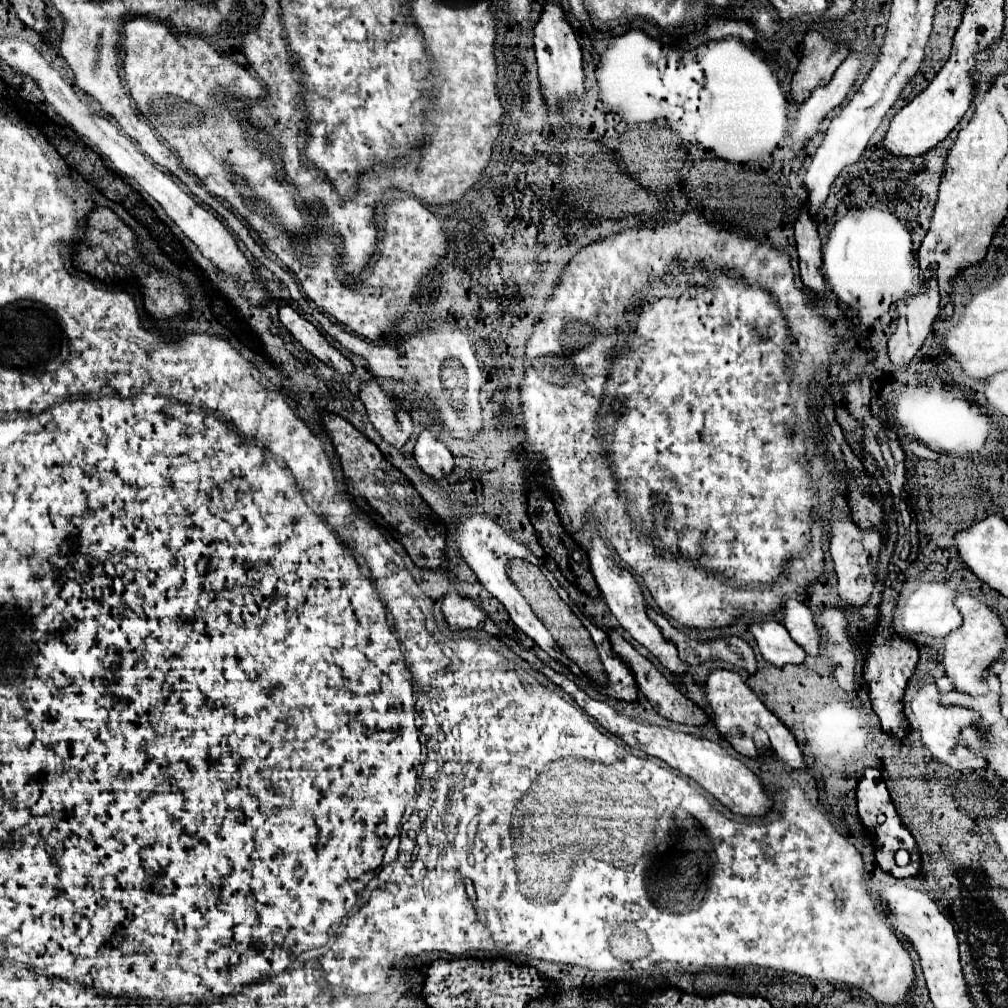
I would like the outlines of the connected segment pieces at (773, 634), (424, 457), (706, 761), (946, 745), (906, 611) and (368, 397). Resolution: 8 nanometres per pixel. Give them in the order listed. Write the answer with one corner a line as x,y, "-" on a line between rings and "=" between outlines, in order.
759,621
759,627
753,627
751,623
749,631
753,633
761,655
777,667
787,663
799,665
807,657
805,651
797,643
793,643
791,635
777,621
=
425,425
415,443
415,461
431,477
441,479
453,471
453,455
433,433
433,425
=
513,643
511,645
513,651
523,657
525,661
531,663
533,669
545,673
553,683
557,683
565,693
569,693
577,705
581,709
585,709
591,717
595,717
609,733
613,735
619,735
629,747
635,747
635,749
641,749
645,751
647,755
651,757
659,757
663,759
665,763
669,763
669,767
673,769
679,769
683,775
691,777
693,781
697,781
703,789
707,789
715,799
719,799
725,807
729,807
733,813
739,813
739,815
747,815
747,817
759,817
759,815
765,815
771,807
771,801
769,797
765,795
763,791
763,785
761,781
747,769
745,763
741,763
739,759
733,759
729,753
725,753
721,749
715,747
715,741
709,741
709,739
703,739
703,737
693,737
689,733
681,733
681,731
673,731
669,727
663,727
663,725
651,725
651,723
643,723
643,721
637,721
633,717
627,717
627,715
621,715
619,711
615,711
613,707
609,707
607,703
603,701
597,701
597,699
591,699
585,691
581,691
575,683
571,683
563,673
557,673
553,669
549,669
533,651
527,651
523,649
519,643
=
935,705
935,707
927,707
927,711
917,711
915,713
917,721
919,721
919,733
921,733
921,741
925,745
925,749
933,755
935,761
945,763
953,769
973,769
973,767
985,767
985,759
979,757
977,753
957,745
955,737
957,733
965,727
965,725
975,725
977,723
977,713
963,709
963,707
943,707
943,705
=
923,583
903,605
903,635
929,635
933,639
949,635
961,625
961,615
955,609
953,599
955,593
947,585
=
371,379
361,381
359,399
381,437
395,449
401,449
413,433
411,415
407,411
399,411
395,399

